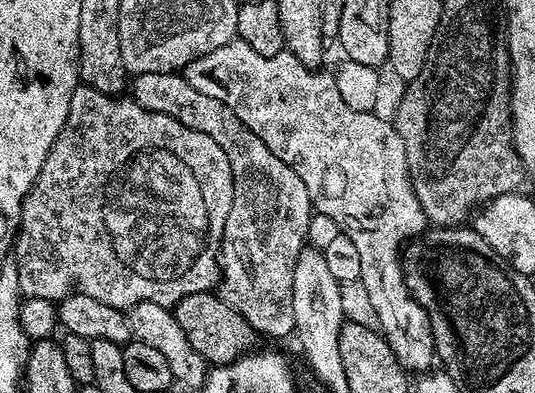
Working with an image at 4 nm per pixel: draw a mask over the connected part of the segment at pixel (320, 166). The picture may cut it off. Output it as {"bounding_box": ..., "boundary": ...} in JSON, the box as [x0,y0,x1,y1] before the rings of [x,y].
{"bounding_box":[182,40,434,362],"boundary":[[[239,40],[227,42],[222,48],[214,48],[214,52],[210,52],[201,58],[195,58],[191,64],[184,67],[182,73],[191,86],[198,88],[198,92],[203,92],[205,96],[214,96],[214,100],[222,100],[222,104],[226,104],[230,108],[230,112],[234,112],[234,116],[238,116],[238,120],[242,120],[242,124],[246,124],[246,128],[250,128],[254,132],[254,136],[258,136],[258,140],[262,140],[262,144],[266,144],[266,148],[270,148],[270,152],[274,152],[274,156],[278,156],[278,160],[282,160],[282,164],[294,168],[294,172],[298,172],[302,184],[306,184],[306,188],[310,192],[313,211],[322,216],[330,216],[330,220],[334,220],[334,224],[340,229],[340,233],[345,234],[350,240],[354,240],[354,249],[358,252],[358,261],[362,263],[359,281],[366,288],[366,293],[370,295],[374,312],[378,315],[378,329],[390,344],[396,359],[399,362],[412,362],[418,357],[417,351],[412,350],[412,337],[424,338],[426,347],[434,347],[434,336],[430,328],[428,314],[418,304],[418,300],[414,300],[411,294],[408,293],[404,283],[402,247],[411,242],[413,238],[419,238],[425,230],[429,229],[430,223],[426,212],[422,212],[422,204],[418,204],[418,196],[414,196],[414,188],[406,164],[406,150],[402,144],[402,136],[398,136],[395,125],[389,119],[387,122],[386,119],[379,118],[379,113],[356,112],[353,108],[350,108],[342,100],[341,93],[338,92],[335,73],[328,72],[327,74],[324,68],[313,68],[302,64],[302,60],[298,60],[298,56],[287,52],[275,54],[274,56],[258,56],[258,52],[254,52],[254,48],[250,48],[250,44]]]}

